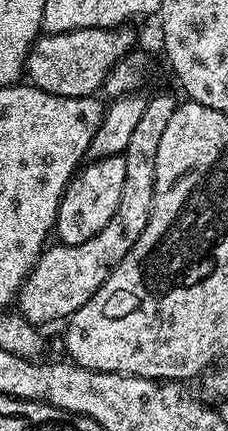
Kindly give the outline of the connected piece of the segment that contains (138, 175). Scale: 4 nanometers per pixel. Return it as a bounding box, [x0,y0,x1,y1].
[18,94,178,328]

